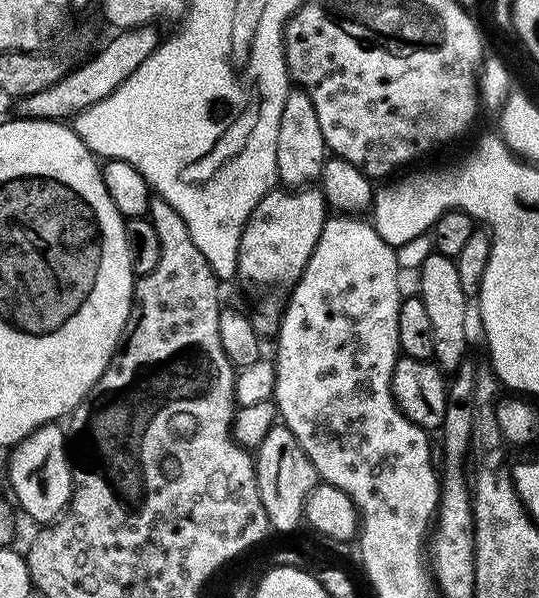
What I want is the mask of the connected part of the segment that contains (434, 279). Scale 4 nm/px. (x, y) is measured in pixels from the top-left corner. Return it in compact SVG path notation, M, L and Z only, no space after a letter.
M432 251L419 268L421 278L417 281L416 292L419 294L423 308L431 319L431 335L433 336L433 357L446 374L456 372L465 355L465 316L469 313L467 294L463 291L463 283L459 283L459 271L456 260L442 253Z

